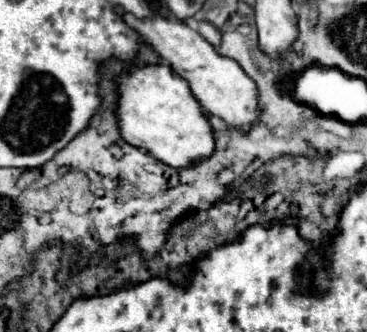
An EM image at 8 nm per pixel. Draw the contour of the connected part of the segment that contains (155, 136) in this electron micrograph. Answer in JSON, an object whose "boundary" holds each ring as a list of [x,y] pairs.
{"boundary":[[[168,65],[130,69],[130,73],[118,79],[118,89],[120,133],[130,145],[148,151],[158,161],[174,169],[186,169],[194,163],[202,163],[202,159],[210,159],[210,155],[216,151],[212,135],[214,131],[200,103],[194,99],[190,85]]]}

